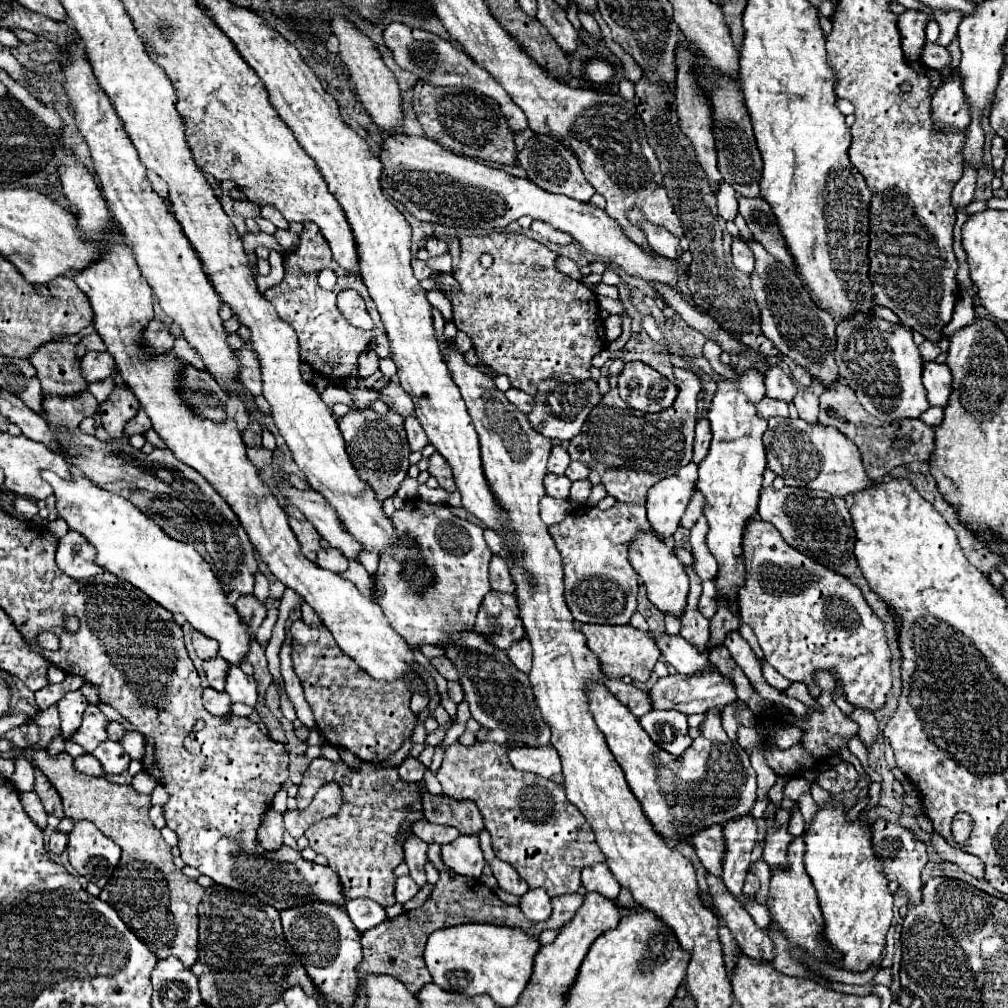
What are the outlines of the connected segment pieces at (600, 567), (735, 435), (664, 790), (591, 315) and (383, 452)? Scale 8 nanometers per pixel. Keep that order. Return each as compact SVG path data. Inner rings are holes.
M616 502L610 510L574 508L560 524L550 526L550 536L564 560L564 598L578 622L628 624L636 612L638 574L628 560L628 546L638 532L650 530L644 506Z
M748 370L740 374L738 382L726 382L722 380L718 384L718 390L714 394L712 406L708 410L708 420L712 426L712 444L708 450L708 456L698 464L698 482L694 484L698 492L704 494L706 506L704 506L704 516L708 520L708 534L706 534L706 546L710 554L718 560L718 574L714 578L716 584L716 600L724 598L726 606L738 614L738 588L744 586L744 558L742 558L742 534L746 528L746 522L754 518L758 510L758 494L762 488L762 474L766 468L766 454L764 454L764 444L762 444L762 434L766 432L766 420L762 420L756 414L756 404L766 396L766 386L764 386L764 376L758 370Z
M590 684L588 700L594 720L604 732L616 762L622 766L632 794L638 798L654 830L658 830L666 842L690 842L698 830L722 826L722 822L730 822L730 818L750 814L756 802L756 772L750 766L748 754L726 736L718 708L706 712L706 720L700 726L702 736L696 738L680 758L674 758L650 740L638 718L604 686Z
M494 232L482 238L460 236L460 262L452 270L458 288L444 290L446 298L452 302L452 310L458 312L458 330L470 336L478 360L494 374L508 376L512 388L532 396L536 394L538 382L542 382L548 374L572 374L582 382L590 378L590 362L606 346L596 294L582 282L562 274L556 268L556 258L556 252L548 250L544 244L532 240L526 234ZM484 252L494 256L492 268L480 266L478 258Z
M354 408L346 416L338 418L338 426L346 442L346 452L350 454L354 466L358 466L358 474L362 474L362 478L366 478L370 486L374 486L374 494L378 494L380 502L392 498L398 492L410 468L410 460L408 460L410 448L406 446L404 416L394 412L376 414L370 408L362 408L362 410Z

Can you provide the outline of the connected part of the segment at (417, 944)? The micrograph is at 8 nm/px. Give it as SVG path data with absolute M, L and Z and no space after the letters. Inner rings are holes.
M430 844L426 856L428 856L428 862L432 862L436 866L436 870L440 872L440 880L436 882L432 894L428 896L428 900L420 908L404 912L394 920L384 920L382 924L366 930L364 936L362 936L364 958L358 964L358 974L360 976L390 974L396 980L400 980L406 986L406 990L410 990L410 994L418 994L426 984L432 982L432 976L430 976L430 972L428 972L428 968L426 968L426 964L422 960L422 954L424 954L428 934L432 934L434 930L448 928L448 926L458 926L458 924L466 924L466 922L486 922L486 924L522 928L526 934L538 938L542 934L542 930L560 928L562 924L570 922L574 918L574 914L578 912L578 908L582 906L582 902L584 902L584 896L580 896L580 894L556 896L556 898L552 898L554 912L552 912L550 920L530 922L530 920L526 920L526 916L522 914L522 910L518 906L504 904L482 882L478 882L474 878L460 876L460 874L448 874L448 868L440 860L440 846L438 844Z

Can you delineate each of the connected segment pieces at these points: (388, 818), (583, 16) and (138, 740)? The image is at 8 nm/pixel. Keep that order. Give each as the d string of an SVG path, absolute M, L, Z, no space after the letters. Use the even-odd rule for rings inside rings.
M316 758L310 762L308 770L304 772L302 784L298 788L296 800L298 808L306 808L316 790L322 784L336 782L342 788L342 806L338 814L312 824L306 830L306 838L310 840L310 848L316 854L328 858L328 866L338 872L344 896L350 898L370 898L380 906L392 906L394 900L394 868L402 862L402 842L412 832L406 832L398 838L400 822L414 810L422 808L418 798L418 790L412 784L406 784L398 778L397 768L374 768L368 762L362 762L360 770L348 768L344 762L330 762L326 758ZM390 782L390 786L386 786Z
M580 12L578 18L580 18L580 24L582 24L582 28L584 28L586 32L590 32L590 34L600 34L600 26L596 24L596 20L594 20L588 12Z
M128 732L122 740L124 750L130 754L132 760L142 760L144 754L144 736L140 732Z

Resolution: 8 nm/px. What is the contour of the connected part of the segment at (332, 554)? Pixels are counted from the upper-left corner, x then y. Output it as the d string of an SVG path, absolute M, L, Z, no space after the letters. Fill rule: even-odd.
M328 548L328 550L320 550L318 552L318 558L316 558L316 564L320 568L326 568L326 570L332 570L336 574L344 572L348 568L348 560L342 556L340 550L336 548Z

